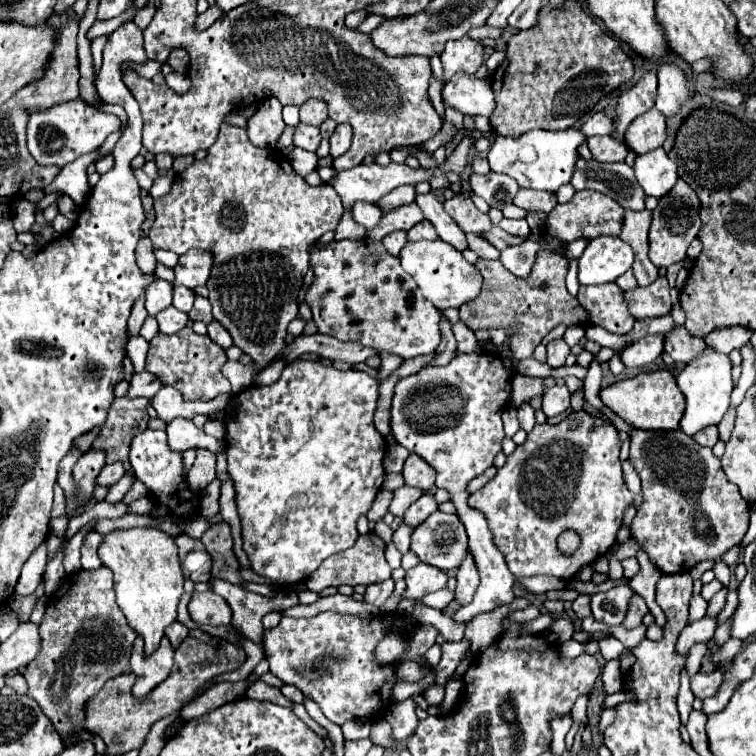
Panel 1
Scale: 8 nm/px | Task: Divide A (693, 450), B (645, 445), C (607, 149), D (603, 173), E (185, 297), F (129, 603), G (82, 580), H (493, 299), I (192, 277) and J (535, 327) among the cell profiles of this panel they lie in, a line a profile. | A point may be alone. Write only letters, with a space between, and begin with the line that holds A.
A B
C
D
E
F
G
H J
I

